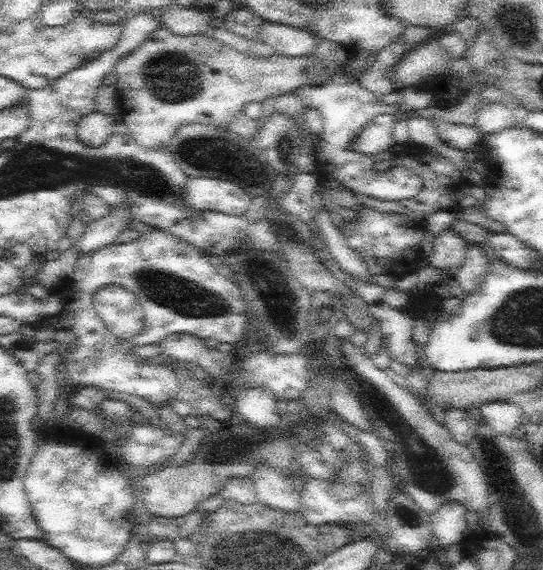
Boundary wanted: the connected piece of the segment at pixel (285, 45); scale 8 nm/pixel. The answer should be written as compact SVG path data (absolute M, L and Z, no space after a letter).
M265 22L259 30L264 42L273 47L276 53L291 58L314 54L320 41L311 31L282 23Z

